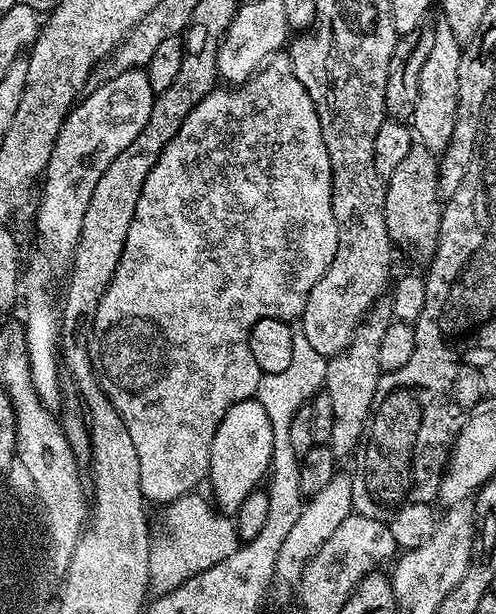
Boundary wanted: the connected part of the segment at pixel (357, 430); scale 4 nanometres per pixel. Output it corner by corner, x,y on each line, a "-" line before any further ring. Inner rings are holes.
391,301
377,302
368,317
360,323
345,350
328,358
323,393
330,396
330,405
334,407
334,428
330,445
338,460
348,458
361,445
382,373
378,364
378,348
382,344
382,335
393,320

